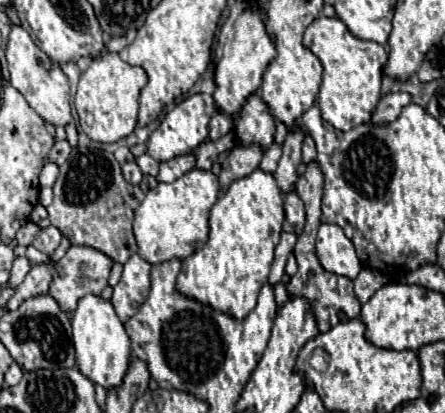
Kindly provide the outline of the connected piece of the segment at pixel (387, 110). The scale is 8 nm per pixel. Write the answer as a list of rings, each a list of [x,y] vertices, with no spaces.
[[[396,91],[396,93],[386,93],[378,107],[376,107],[376,113],[372,115],[372,123],[390,123],[394,121],[400,111],[412,103],[412,95],[410,93],[402,93],[402,91]]]

